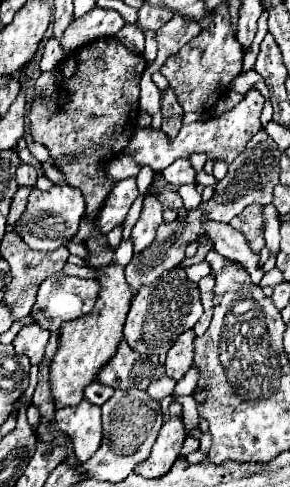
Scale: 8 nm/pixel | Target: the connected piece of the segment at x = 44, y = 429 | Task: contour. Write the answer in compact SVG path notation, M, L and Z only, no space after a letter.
M82 400L78 406L56 410L52 422L46 422L42 418L40 424L36 426L40 442L54 440L54 430L68 438L74 446L76 458L80 462L86 462L100 448L102 442L100 408L90 404L88 400Z

